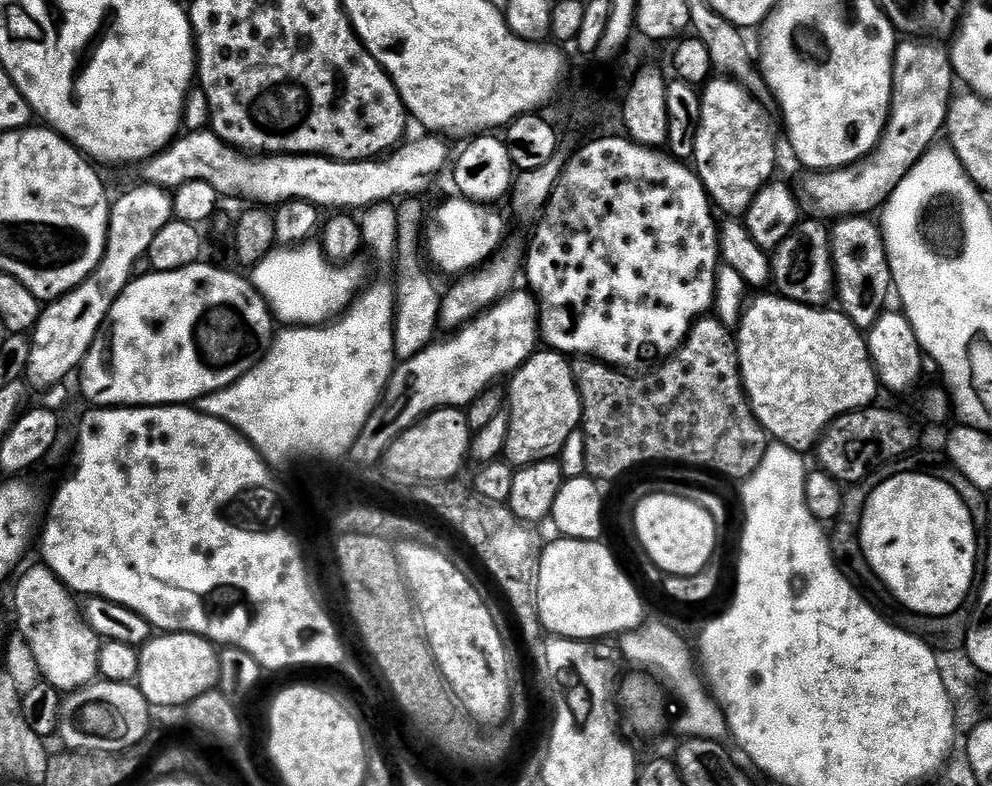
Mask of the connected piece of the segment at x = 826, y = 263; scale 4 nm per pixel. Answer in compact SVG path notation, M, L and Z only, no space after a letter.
M801 219L789 236L777 245L772 261L772 280L775 291L799 304L824 306L834 292L834 273L832 271L832 242L830 228L823 219Z

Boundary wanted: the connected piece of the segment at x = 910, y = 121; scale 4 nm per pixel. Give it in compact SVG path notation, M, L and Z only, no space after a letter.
M904 38L897 43L897 48L895 52L895 58L892 60L892 90L891 90L891 110L888 116L888 124L884 127L884 132L880 138L879 143L877 144L875 150L861 160L859 164L850 164L847 168L834 168L828 171L825 171L818 180L814 181L812 184L812 192L816 195L816 200L820 203L820 212L819 215L824 218L843 218L851 214L868 214L871 213L870 210L876 209L883 205L884 197L888 195L893 189L896 188L898 182L905 177L913 166L921 159L925 152L931 147L932 141L940 131L943 131L943 121L944 118L948 115L948 102L952 97L952 80L954 84L954 73L952 70L951 55L949 51L944 47L944 49L938 44L930 44L924 41L924 38Z

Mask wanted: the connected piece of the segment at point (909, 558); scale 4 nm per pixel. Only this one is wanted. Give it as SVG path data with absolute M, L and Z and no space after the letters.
M901 471L899 476L892 476L872 490L868 504L864 508L864 517L860 520L860 545L864 547L866 558L870 566L878 574L890 593L891 599L896 599L897 605L903 606L909 612L916 612L920 616L952 616L964 604L968 591L972 588L972 579L976 576L976 524L972 521L973 509L946 482L928 475L927 471Z

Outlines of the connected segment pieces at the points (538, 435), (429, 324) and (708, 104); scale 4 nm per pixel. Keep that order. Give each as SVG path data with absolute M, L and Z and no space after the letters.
M537 350L511 374L507 384L508 437L504 456L508 463L523 466L557 459L562 446L566 446L566 438L581 427L584 419L569 357L555 350Z
M404 198L399 201L398 207L396 208L396 213L398 214L398 242L396 243L396 254L394 257L394 265L396 264L396 280L394 279L394 291L396 293L396 322L392 325L394 330L394 350L396 351L397 361L404 361L414 358L415 355L418 355L424 348L428 345L431 345L433 341L437 339L436 328L440 324L440 301L442 299L441 289L436 289L436 284L434 281L428 277L428 272L426 269L420 265L420 256L422 260L422 229L426 224L426 216L424 220L424 204L423 199L420 198Z
M712 78L703 85L700 125L697 128L696 149L693 152L694 171L708 192L709 201L732 218L745 215L760 189L777 175L775 148L778 134L770 113L764 109L765 101L757 99L743 84L733 78Z

